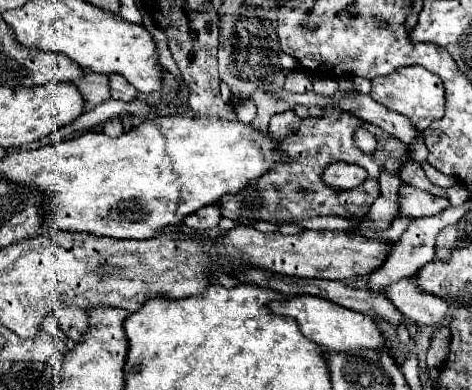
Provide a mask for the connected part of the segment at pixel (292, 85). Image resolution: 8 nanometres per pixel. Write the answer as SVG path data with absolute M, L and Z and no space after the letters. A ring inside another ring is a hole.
M291 74L285 78L285 90L291 93L304 93L311 90L311 82L301 74Z

